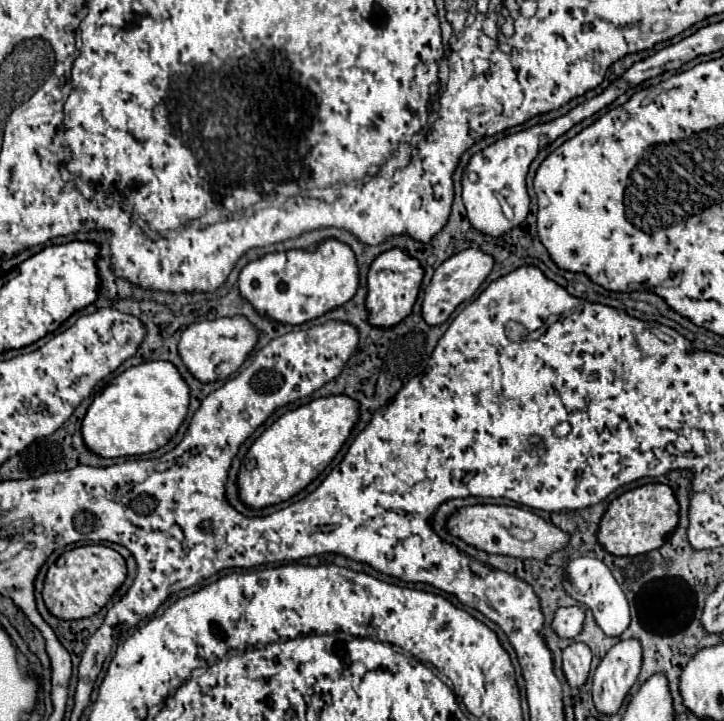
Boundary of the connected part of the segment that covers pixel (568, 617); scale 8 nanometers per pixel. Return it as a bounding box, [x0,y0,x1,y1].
[552,605,586,639]

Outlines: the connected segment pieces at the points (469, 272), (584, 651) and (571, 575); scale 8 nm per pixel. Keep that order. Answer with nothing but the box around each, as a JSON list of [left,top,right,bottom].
[[422,247,494,325],[562,641,592,687],[564,557,630,637]]

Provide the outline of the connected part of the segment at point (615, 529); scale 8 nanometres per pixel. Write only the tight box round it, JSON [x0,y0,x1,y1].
[598,483,680,557]

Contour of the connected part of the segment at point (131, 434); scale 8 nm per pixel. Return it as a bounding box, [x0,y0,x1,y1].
[84,361,190,457]

